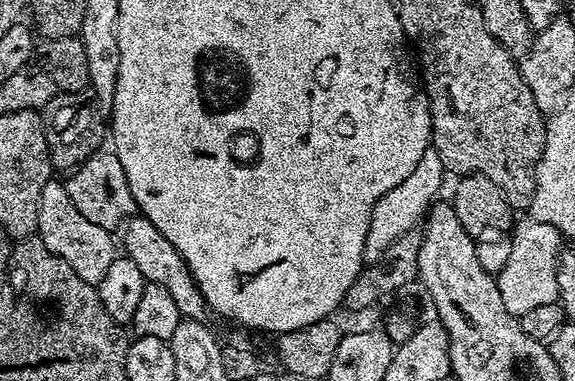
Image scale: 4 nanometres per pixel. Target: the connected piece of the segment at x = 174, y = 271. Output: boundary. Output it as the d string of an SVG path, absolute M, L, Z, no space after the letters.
M139 213L124 220L123 231L123 254L131 263L138 265L138 273L142 273L145 283L162 285L162 289L167 289L170 297L174 297L174 305L178 305L183 318L203 320L209 314L208 302L202 297L192 276L192 270L188 268L186 261L178 253L178 249L174 249L174 245L170 245L170 241L162 237L160 230L145 215Z

